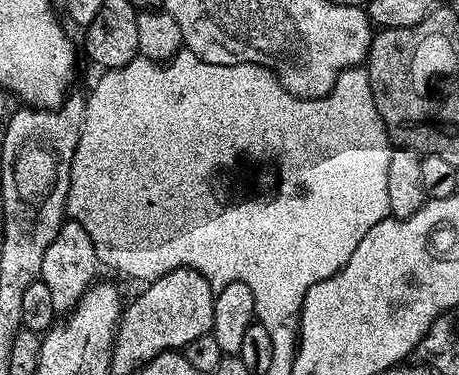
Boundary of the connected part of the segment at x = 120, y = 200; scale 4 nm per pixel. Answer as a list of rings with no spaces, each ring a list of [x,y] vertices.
[[[179,51],[174,57],[165,63],[155,63],[149,61],[147,57],[133,57],[124,67],[119,69],[107,69],[101,74],[102,78],[94,85],[94,90],[88,93],[86,97],[86,117],[82,121],[82,130],[80,131],[80,139],[76,143],[76,155],[72,159],[72,171],[70,172],[70,190],[66,196],[66,211],[69,220],[75,221],[82,225],[82,230],[88,235],[88,239],[92,239],[92,247],[98,256],[99,266],[110,269],[119,269],[122,273],[127,273],[130,277],[135,277],[141,283],[149,283],[155,281],[157,277],[163,277],[165,273],[169,273],[171,268],[176,269],[195,269],[200,275],[204,275],[204,279],[208,279],[208,283],[215,290],[224,288],[230,283],[244,283],[252,291],[252,299],[254,300],[254,316],[257,324],[264,327],[264,331],[268,333],[282,333],[282,329],[290,329],[290,325],[298,328],[298,318],[302,311],[302,304],[306,298],[306,293],[316,283],[320,283],[324,279],[328,279],[334,273],[339,273],[345,265],[352,259],[352,253],[356,251],[356,247],[366,235],[368,231],[372,231],[372,227],[376,227],[376,223],[387,220],[390,213],[390,203],[388,201],[388,163],[392,152],[392,142],[390,136],[386,134],[386,125],[382,121],[382,117],[378,114],[378,108],[374,102],[372,95],[372,87],[370,86],[370,74],[365,68],[355,67],[345,69],[338,76],[336,83],[332,87],[332,91],[323,97],[307,99],[304,97],[294,97],[284,88],[281,81],[263,65],[247,65],[245,63],[223,63],[216,66],[215,63],[205,62],[204,59],[198,58],[196,54],[189,51]]]

